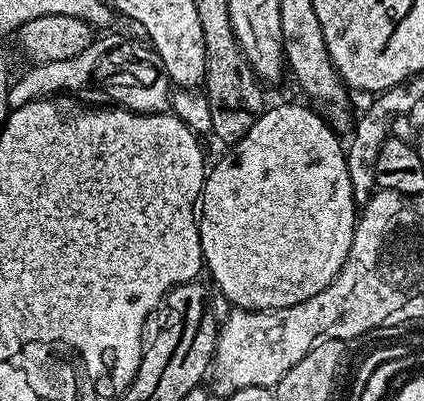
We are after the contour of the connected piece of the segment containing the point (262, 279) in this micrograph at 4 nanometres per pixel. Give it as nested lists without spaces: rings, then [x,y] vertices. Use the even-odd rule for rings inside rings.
[[[282,103],[279,107],[267,106],[256,125],[252,125],[252,129],[248,129],[248,133],[244,133],[244,137],[240,137],[240,141],[227,150],[230,152],[215,167],[213,164],[209,168],[206,181],[202,184],[200,216],[197,222],[204,267],[208,275],[210,271],[215,285],[222,290],[222,295],[231,303],[231,308],[244,311],[275,311],[288,305],[300,305],[300,301],[308,301],[308,297],[316,297],[316,293],[323,291],[338,276],[350,255],[356,222],[356,204],[346,164],[347,148],[343,141],[341,143],[338,140],[341,139],[339,132],[333,131],[317,110],[306,107],[301,107],[298,103]]]

